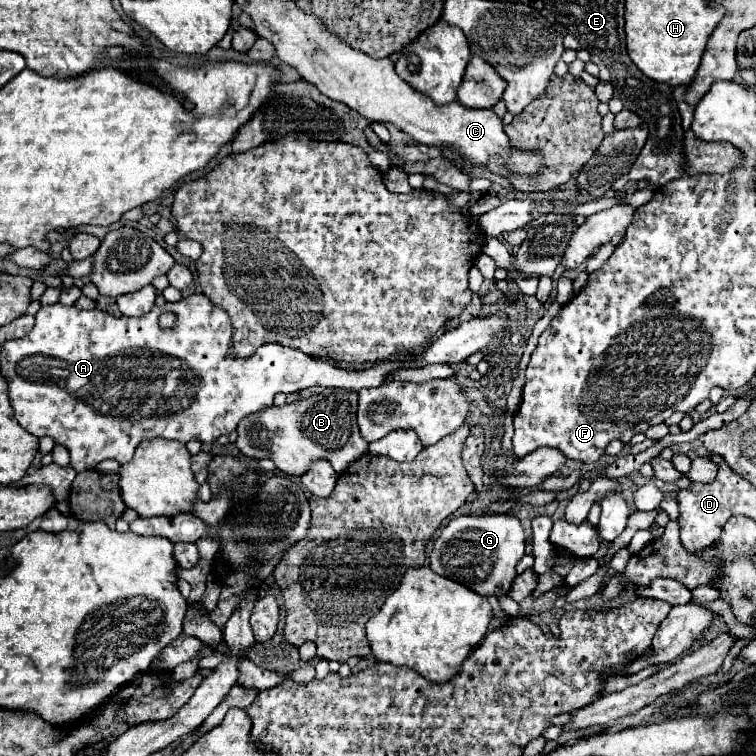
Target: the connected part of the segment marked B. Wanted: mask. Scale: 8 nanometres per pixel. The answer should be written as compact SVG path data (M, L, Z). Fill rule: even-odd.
M324 390L324 396L298 400L282 408L270 406L262 414L250 414L238 424L238 450L252 458L272 460L278 470L288 476L302 476L314 462L326 460L336 474L342 474L354 460L368 452L368 442L362 440L356 424L358 394L350 390Z

